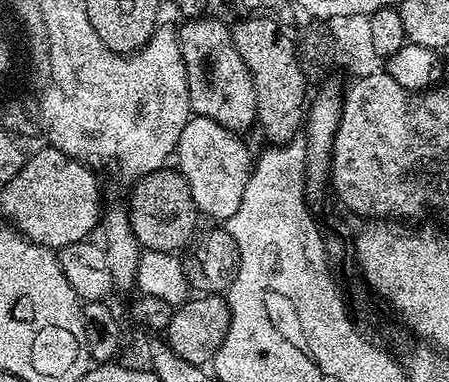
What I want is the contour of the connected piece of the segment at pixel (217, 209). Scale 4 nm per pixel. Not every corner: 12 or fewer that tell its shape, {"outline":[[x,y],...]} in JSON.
{"outline":[[191,115],[177,171],[203,217],[240,210],[252,171],[241,135]]}

